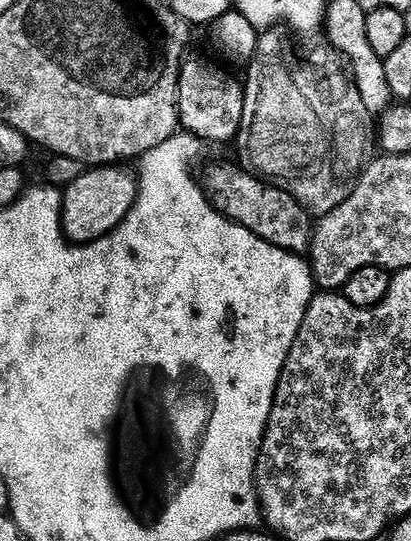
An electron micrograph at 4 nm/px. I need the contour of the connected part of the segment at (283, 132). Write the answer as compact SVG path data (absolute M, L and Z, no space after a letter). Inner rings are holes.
M271 27L259 34L256 43L256 54L252 56L251 61L247 62L246 65L248 78L243 78L242 81L244 87L242 123L234 142L234 148L236 148L237 155L240 156L238 165L241 169L255 174L267 182L271 182L282 191L288 192L309 215L319 219L330 211L334 211L334 207L341 205L351 195L353 185L356 184L360 174L364 172L366 166L369 164L370 156L368 157L368 152L371 151L372 145L374 149L374 117L373 114L366 111L366 103L362 103L362 95L358 95L356 82L346 72L346 65L340 54L327 43L321 43L321 45L303 45L299 40L301 40L299 36L293 35L284 27Z

